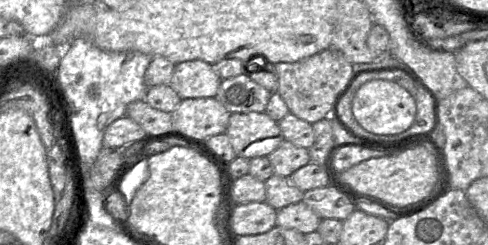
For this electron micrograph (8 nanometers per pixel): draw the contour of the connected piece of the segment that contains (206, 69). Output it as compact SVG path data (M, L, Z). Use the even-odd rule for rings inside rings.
M197 59L175 63L169 84L181 99L198 98L215 96L221 80L213 65Z

